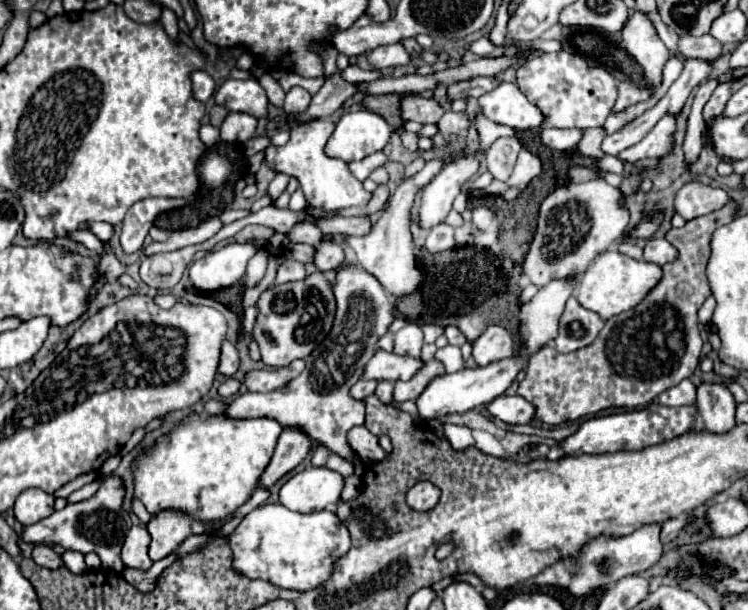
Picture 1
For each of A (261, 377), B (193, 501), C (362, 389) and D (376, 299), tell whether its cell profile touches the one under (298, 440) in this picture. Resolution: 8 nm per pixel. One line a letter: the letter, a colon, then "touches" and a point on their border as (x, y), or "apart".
A: apart
B: touches (271, 457)
C: apart
D: touches (302, 430)

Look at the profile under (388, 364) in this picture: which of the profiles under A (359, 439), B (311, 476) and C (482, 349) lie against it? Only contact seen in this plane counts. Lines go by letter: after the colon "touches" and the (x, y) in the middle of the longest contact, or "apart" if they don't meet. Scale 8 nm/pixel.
A: apart
B: apart
C: apart

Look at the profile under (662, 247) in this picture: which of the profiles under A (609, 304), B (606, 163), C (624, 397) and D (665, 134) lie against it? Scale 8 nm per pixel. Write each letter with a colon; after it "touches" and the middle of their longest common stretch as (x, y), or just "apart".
A: touches (653, 262)
B: apart
C: touches (674, 247)
D: apart

